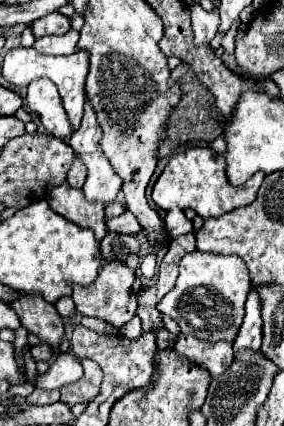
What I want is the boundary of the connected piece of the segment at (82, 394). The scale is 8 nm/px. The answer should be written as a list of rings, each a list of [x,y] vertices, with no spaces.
[[[82,360],[82,366],[84,366],[84,376],[78,382],[68,384],[60,390],[62,392],[60,400],[66,404],[78,404],[78,402],[88,404],[100,392],[100,382],[102,382],[100,366],[92,360]]]

